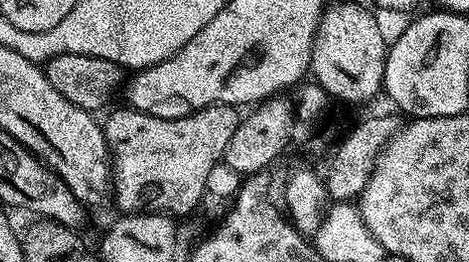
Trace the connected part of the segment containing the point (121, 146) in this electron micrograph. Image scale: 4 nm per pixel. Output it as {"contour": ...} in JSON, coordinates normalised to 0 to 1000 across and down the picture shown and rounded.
{"contour":[[[461,393],[454,408],[429,408],[403,420],[401,439],[384,439],[377,454],[348,454],[341,431],[318,431],[271,416],[247,424],[230,458],[220,458],[222,519],[243,634],[243,775],[264,813],[322,813],[326,821],[401,821],[426,775],[435,725],[443,714],[443,679],[452,649],[475,611],[482,553],[490,553],[490,523],[499,523],[499,492],[516,462],[505,412],[482,393]]]}

